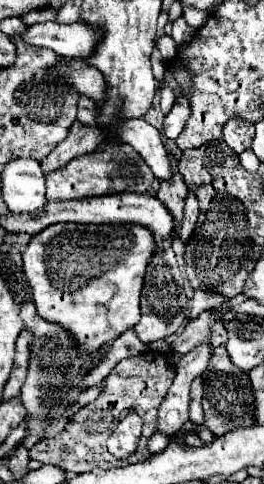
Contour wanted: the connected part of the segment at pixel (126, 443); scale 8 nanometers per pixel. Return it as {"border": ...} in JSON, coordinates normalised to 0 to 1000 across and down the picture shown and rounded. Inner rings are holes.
{"border":[[[492,851],[492,855],[439,880],[439,888],[417,897],[417,905],[409,905],[409,930],[417,930],[439,946],[470,946],[470,942],[500,938],[500,934],[515,930],[530,893],[538,893],[530,860],[523,860],[515,851]]]}

